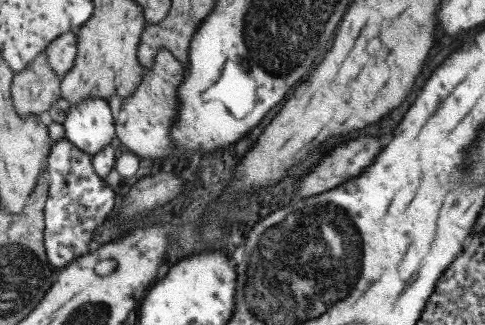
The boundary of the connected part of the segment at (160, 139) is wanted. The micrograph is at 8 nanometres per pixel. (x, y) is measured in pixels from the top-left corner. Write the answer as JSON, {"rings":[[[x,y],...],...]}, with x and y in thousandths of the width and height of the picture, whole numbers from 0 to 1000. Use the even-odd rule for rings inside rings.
{"rings":[[[330,151],[315,178],[315,200],[297,212],[291,249],[266,298],[227,298],[221,308],[237,418],[258,458],[291,486],[318,492],[342,486],[346,462],[359,458],[348,406],[365,348],[365,271],[381,231],[381,206],[342,151]]]}

